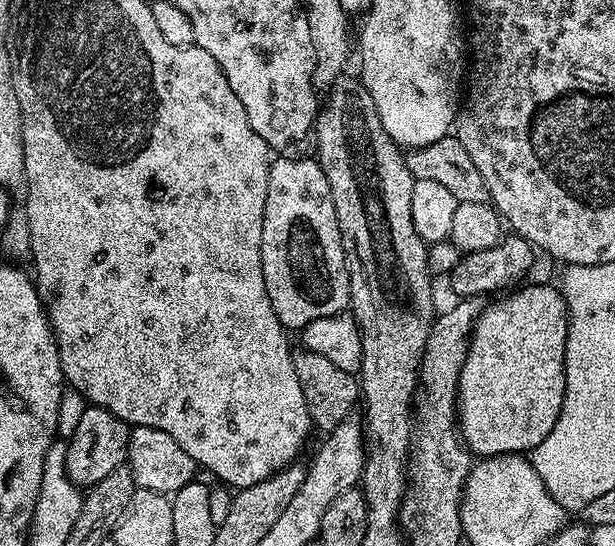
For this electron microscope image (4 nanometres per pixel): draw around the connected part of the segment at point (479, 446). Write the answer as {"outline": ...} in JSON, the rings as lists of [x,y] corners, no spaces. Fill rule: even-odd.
{"outline":[[[525,285],[502,296],[494,305],[486,304],[469,339],[469,350],[457,380],[457,416],[462,442],[470,454],[478,458],[499,456],[502,453],[528,454],[543,439],[559,411],[565,394],[565,344],[569,330],[569,312],[560,288],[553,285]]]}

